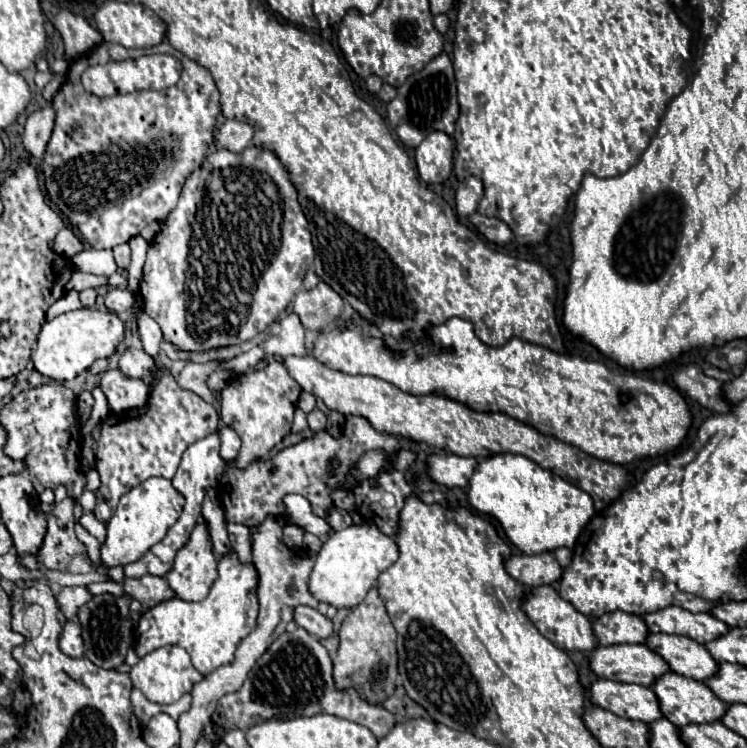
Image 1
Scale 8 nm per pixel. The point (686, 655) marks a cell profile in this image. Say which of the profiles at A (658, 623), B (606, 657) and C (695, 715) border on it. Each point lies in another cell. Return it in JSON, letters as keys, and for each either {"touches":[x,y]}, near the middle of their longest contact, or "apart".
{"A":{"touches":[678,634]},"B":{"touches":[658,655]},"C":{"touches":[685,676]}}

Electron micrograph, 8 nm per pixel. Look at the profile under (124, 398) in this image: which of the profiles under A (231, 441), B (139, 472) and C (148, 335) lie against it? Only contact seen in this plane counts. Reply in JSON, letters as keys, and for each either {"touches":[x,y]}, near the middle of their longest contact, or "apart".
{"A":"apart","B":{"touches":[141,405]},"C":"apart"}

